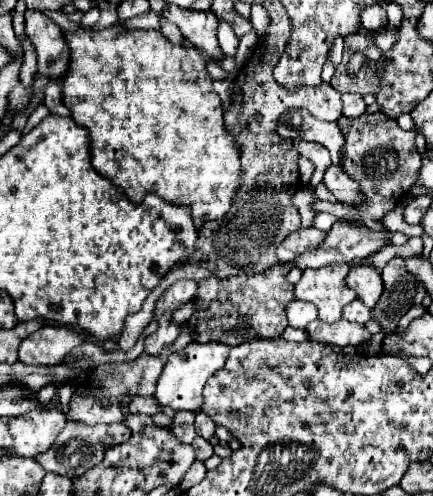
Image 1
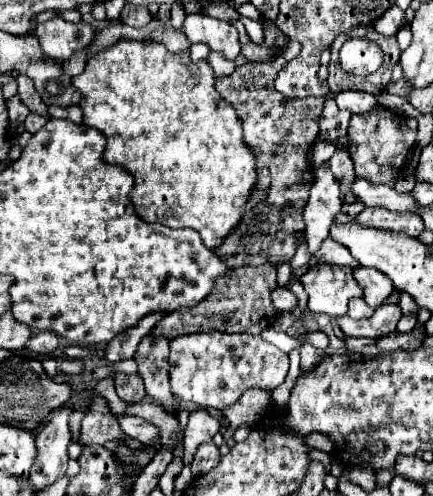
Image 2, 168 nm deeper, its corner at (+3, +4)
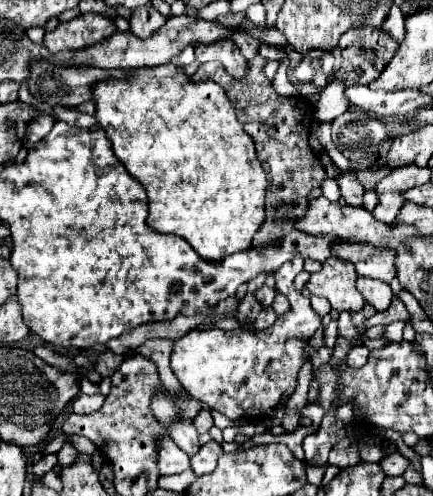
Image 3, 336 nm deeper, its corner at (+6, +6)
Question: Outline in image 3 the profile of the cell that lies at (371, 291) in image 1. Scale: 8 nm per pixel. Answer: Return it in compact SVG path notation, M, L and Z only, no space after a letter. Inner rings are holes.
M358 278L356 280L358 292L366 298L368 304L372 304L376 310L388 310L394 294L386 282L378 282L374 278Z

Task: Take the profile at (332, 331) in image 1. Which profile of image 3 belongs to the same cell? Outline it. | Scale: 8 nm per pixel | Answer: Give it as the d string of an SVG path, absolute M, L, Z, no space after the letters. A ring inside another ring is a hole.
M398 298L392 300L392 304L390 304L390 308L388 308L386 312L376 312L372 318L368 318L368 320L364 322L364 326L366 326L366 328L378 326L378 324L386 326L386 324L392 324L392 322L396 322L396 320L410 320L410 314L408 314L404 302L398 300Z

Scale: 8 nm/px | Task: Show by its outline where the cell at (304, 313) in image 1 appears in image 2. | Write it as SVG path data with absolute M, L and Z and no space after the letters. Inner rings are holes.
M275 288L271 300L273 300L273 306L275 306L279 312L293 310L293 308L297 306L297 298L295 298L287 288Z

